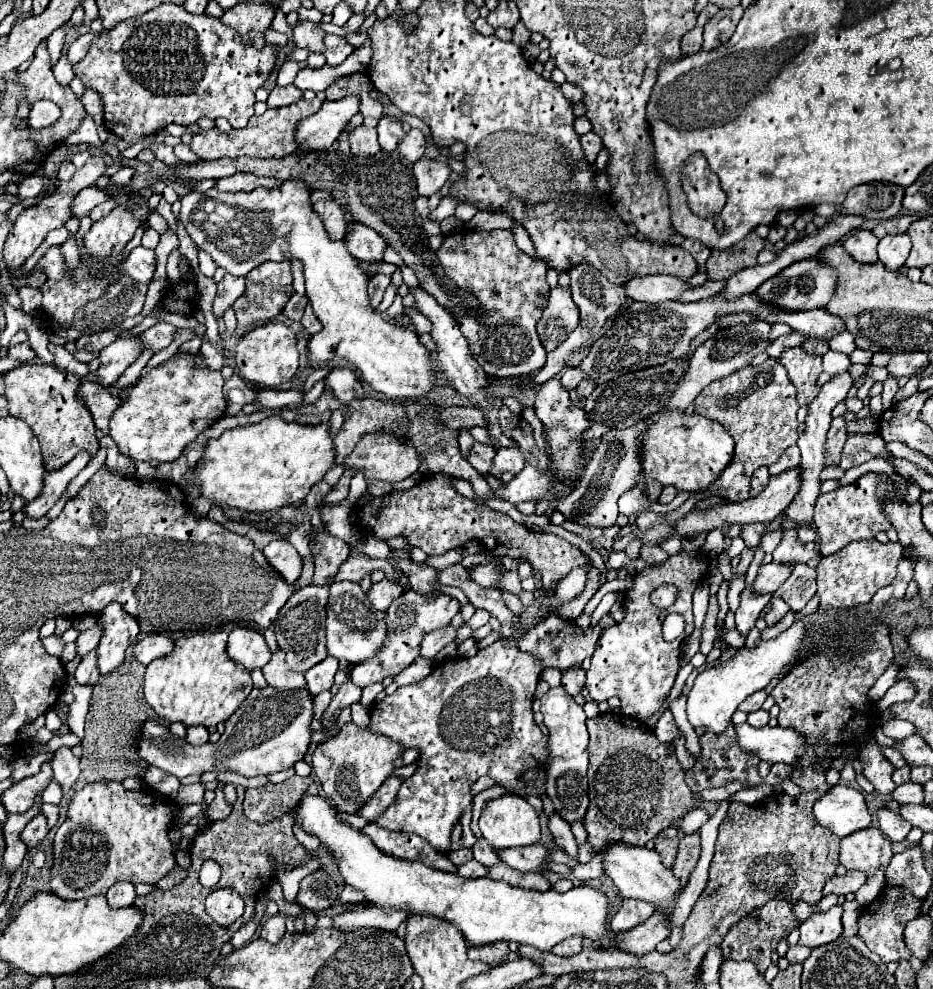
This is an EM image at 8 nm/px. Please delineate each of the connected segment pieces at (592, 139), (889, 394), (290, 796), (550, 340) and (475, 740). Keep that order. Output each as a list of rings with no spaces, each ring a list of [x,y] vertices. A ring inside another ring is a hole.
[[[589,132],[589,134],[581,136],[581,146],[583,146],[583,150],[585,150],[587,160],[593,164],[595,158],[597,158],[597,154],[599,154],[601,148],[603,148],[603,140],[601,140],[595,132]]]
[[[889,378],[887,382],[883,383],[883,406],[890,408],[893,406],[893,398],[896,392],[899,390],[898,382],[896,378]]]
[[[293,776],[281,784],[267,784],[263,788],[245,790],[245,814],[249,820],[265,824],[289,810],[301,800],[301,796],[311,786],[313,776],[301,778]]]
[[[551,288],[549,304],[537,324],[537,334],[547,352],[555,350],[579,324],[579,310],[571,300],[569,288]]]
[[[493,642],[485,650],[479,650],[473,658],[455,656],[451,660],[437,664],[425,680],[397,688],[395,694],[385,696],[385,700],[373,704],[369,712],[371,714],[369,730],[385,734],[391,740],[403,744],[405,748],[421,750],[415,774],[403,780],[395,796],[395,802],[385,812],[381,812],[375,824],[387,830],[417,834],[425,838],[439,852],[449,852],[451,828],[459,822],[465,808],[473,804],[469,790],[479,776],[491,776],[497,782],[501,782],[501,786],[509,790],[519,790],[521,794],[537,794],[535,784],[537,786],[545,784],[543,780],[547,760],[547,738],[541,734],[539,726],[533,720],[531,702],[541,672],[543,672],[541,664],[537,664],[533,656],[525,656],[525,652],[517,648],[517,644],[509,644],[509,648],[505,648],[505,644]],[[527,770],[537,770],[539,780],[523,782],[521,776]]]

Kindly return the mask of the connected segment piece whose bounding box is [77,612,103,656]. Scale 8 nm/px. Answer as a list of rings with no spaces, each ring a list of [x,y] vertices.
[[[97,612],[97,614],[93,614],[93,616],[95,616],[95,624],[93,624],[89,630],[85,630],[85,632],[79,636],[79,640],[77,640],[77,652],[79,652],[81,656],[85,656],[85,652],[97,648],[99,638],[101,638],[101,632],[103,632],[103,628],[99,626],[99,616],[101,616],[101,612]]]

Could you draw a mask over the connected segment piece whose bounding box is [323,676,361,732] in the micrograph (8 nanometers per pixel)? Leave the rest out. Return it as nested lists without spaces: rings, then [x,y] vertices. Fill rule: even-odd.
[[[347,676],[347,682],[345,682],[343,686],[339,686],[339,690],[337,690],[337,694],[333,696],[329,708],[325,710],[325,716],[323,716],[325,732],[331,732],[331,728],[335,726],[335,722],[331,722],[333,712],[335,712],[335,710],[343,710],[343,708],[347,708],[349,704],[359,702],[359,698],[361,698],[361,688],[355,686],[355,684],[349,680],[349,676]]]

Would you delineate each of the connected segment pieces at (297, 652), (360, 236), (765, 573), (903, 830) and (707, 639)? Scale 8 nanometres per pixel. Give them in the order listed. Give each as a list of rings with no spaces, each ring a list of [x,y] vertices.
[[[305,586],[295,590],[287,604],[281,608],[275,620],[275,636],[281,650],[287,654],[289,668],[297,672],[307,672],[321,660],[325,660],[325,604],[329,598],[327,586]]]
[[[355,222],[353,232],[345,238],[345,242],[347,242],[349,254],[359,262],[371,262],[371,264],[383,262],[383,250],[387,242],[369,226]]]
[[[771,562],[771,564],[763,564],[759,568],[759,574],[757,574],[757,580],[755,580],[755,588],[759,592],[769,592],[773,594],[793,572],[793,566],[795,564],[777,564],[777,562]]]
[[[879,808],[877,810],[877,820],[879,820],[879,828],[881,832],[891,840],[891,842],[903,842],[911,830],[911,824],[905,822],[899,814],[887,810],[887,808]]]
[[[717,594],[711,596],[711,602],[709,602],[709,610],[707,610],[707,618],[705,618],[705,624],[703,624],[703,638],[701,638],[701,652],[707,656],[713,646],[715,646],[715,640],[717,640],[717,614],[719,614],[719,602],[717,602]]]

